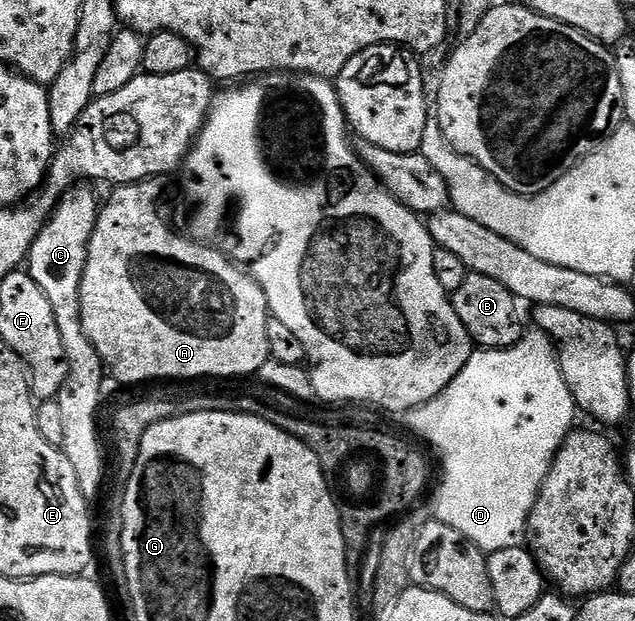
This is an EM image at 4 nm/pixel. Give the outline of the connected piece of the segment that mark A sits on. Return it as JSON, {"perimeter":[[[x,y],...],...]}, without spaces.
{"perimeter":[[[151,177],[149,179],[144,179],[140,183],[128,183],[125,185],[118,185],[113,188],[114,191],[110,195],[110,200],[103,202],[101,204],[98,220],[96,221],[96,229],[92,233],[92,241],[88,245],[88,261],[84,265],[84,277],[80,281],[80,313],[82,314],[82,331],[88,337],[88,341],[92,341],[92,345],[96,349],[96,353],[102,358],[105,370],[110,371],[119,379],[122,383],[146,383],[149,379],[202,379],[207,375],[210,379],[230,379],[233,375],[252,375],[252,377],[257,376],[261,367],[264,363],[270,359],[270,346],[268,345],[266,337],[266,324],[268,322],[268,308],[266,306],[266,298],[262,292],[262,286],[255,281],[255,279],[250,278],[249,274],[239,264],[235,263],[231,258],[227,258],[221,252],[214,250],[214,248],[209,246],[203,246],[201,243],[194,242],[186,235],[179,233],[177,230],[175,232],[164,220],[158,216],[158,194],[161,193],[162,187],[157,178]]]}

